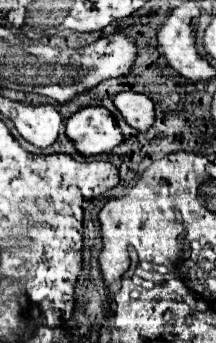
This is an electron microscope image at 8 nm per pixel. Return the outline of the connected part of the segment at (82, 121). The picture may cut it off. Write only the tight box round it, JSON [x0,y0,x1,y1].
[66,106,124,156]

